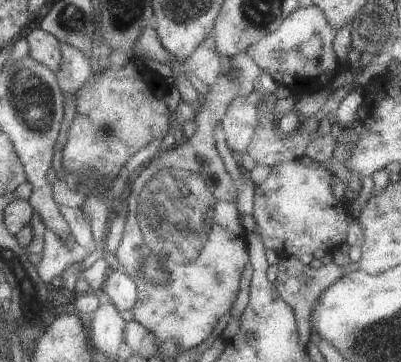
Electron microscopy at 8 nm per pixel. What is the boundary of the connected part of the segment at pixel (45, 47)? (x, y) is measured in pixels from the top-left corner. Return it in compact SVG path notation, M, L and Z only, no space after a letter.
M37 28L31 32L25 32L23 38L27 40L27 46L29 46L29 58L49 68L55 74L61 64L61 44L51 34Z

